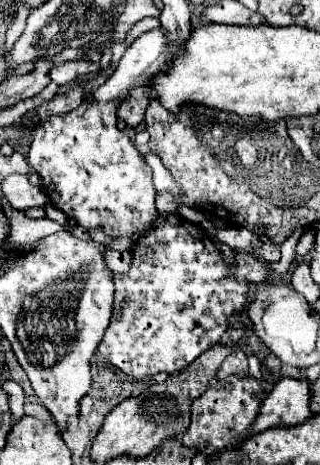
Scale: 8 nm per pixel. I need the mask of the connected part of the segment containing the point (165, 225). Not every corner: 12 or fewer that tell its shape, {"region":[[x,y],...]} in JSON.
{"region":[[137,37],[85,105],[33,131],[49,201],[133,239],[97,349],[135,379],[219,343],[263,261],[155,207],[115,109],[167,61]]}

